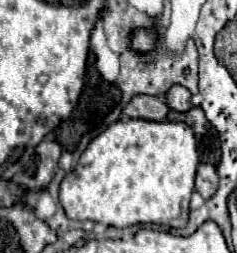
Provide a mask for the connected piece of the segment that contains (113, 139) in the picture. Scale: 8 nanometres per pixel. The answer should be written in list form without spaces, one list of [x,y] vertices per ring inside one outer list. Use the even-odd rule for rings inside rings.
[[[117,120],[87,144],[75,170],[61,182],[59,202],[71,220],[93,220],[117,228],[147,222],[183,228],[197,164],[195,136],[187,124]]]

